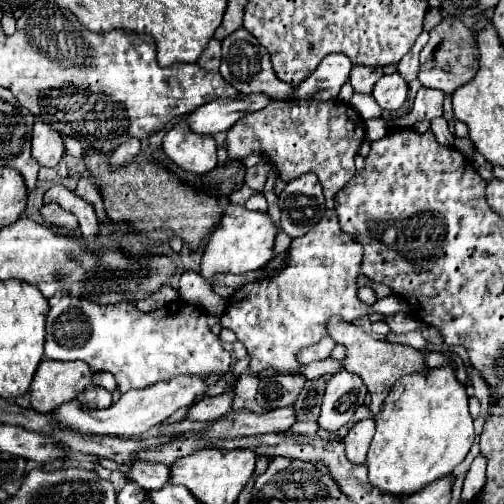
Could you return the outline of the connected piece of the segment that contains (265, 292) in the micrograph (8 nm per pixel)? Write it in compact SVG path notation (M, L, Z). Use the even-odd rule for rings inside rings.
M330 210L330 214L324 216L308 234L292 242L288 262L278 274L260 282L250 282L228 298L220 324L230 328L246 346L252 358L250 368L254 376L266 368L274 368L282 374L296 374L300 366L296 354L328 336L326 320L334 314L340 314L344 320L358 320L372 312L382 316L408 312L408 304L396 296L382 298L374 306L366 306L358 300L356 266L360 266L360 262L360 244L342 232L336 212Z

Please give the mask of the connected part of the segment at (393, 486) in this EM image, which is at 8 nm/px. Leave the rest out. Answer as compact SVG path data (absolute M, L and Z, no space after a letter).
M450 366L428 368L424 374L408 374L396 380L386 396L376 420L376 434L368 450L366 468L370 482L394 496L406 496L418 492L432 480L448 476L470 452L474 442L474 424L468 412L468 394L464 384L458 382L456 372Z

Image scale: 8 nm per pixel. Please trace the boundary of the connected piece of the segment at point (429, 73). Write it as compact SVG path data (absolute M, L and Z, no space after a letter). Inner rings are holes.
M444 18L438 28L440 28L440 36L442 36L442 32L448 32L448 36L444 36L444 40L440 42L438 48L430 50L430 56L422 58L418 80L422 82L422 86L436 88L436 90L442 90L446 96L452 96L452 92L456 92L456 88L460 88L460 84L466 84L466 80L472 80L472 76L476 76L478 44L476 44L472 30L466 28L464 22L458 18Z

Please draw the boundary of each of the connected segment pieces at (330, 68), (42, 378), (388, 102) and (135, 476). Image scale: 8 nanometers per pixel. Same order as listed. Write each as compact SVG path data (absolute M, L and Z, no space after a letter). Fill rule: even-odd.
M328 54L318 68L308 76L308 80L300 82L296 88L296 96L292 100L312 98L312 100L334 100L344 82L348 82L352 70L352 62L344 54Z
M44 360L36 370L30 386L30 404L36 412L52 412L62 402L74 400L92 380L92 372L84 362Z
M398 72L384 74L374 86L374 100L384 110L398 110L406 102L408 82Z
M132 464L124 476L144 490L158 490L170 482L170 468L164 464Z

